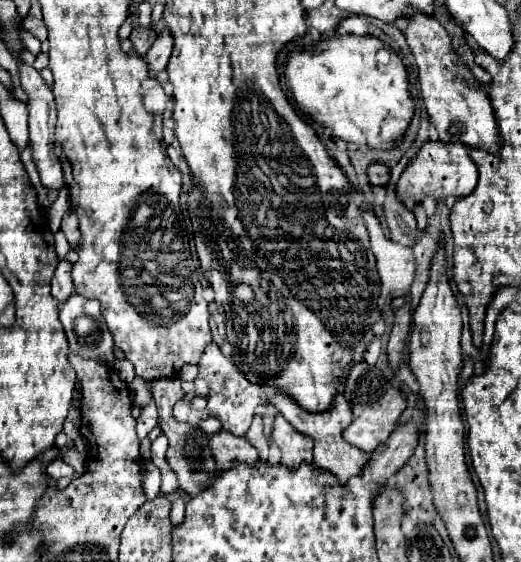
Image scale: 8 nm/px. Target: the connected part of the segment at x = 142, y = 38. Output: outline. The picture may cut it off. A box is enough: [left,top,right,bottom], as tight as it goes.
[130,28,154,56]

